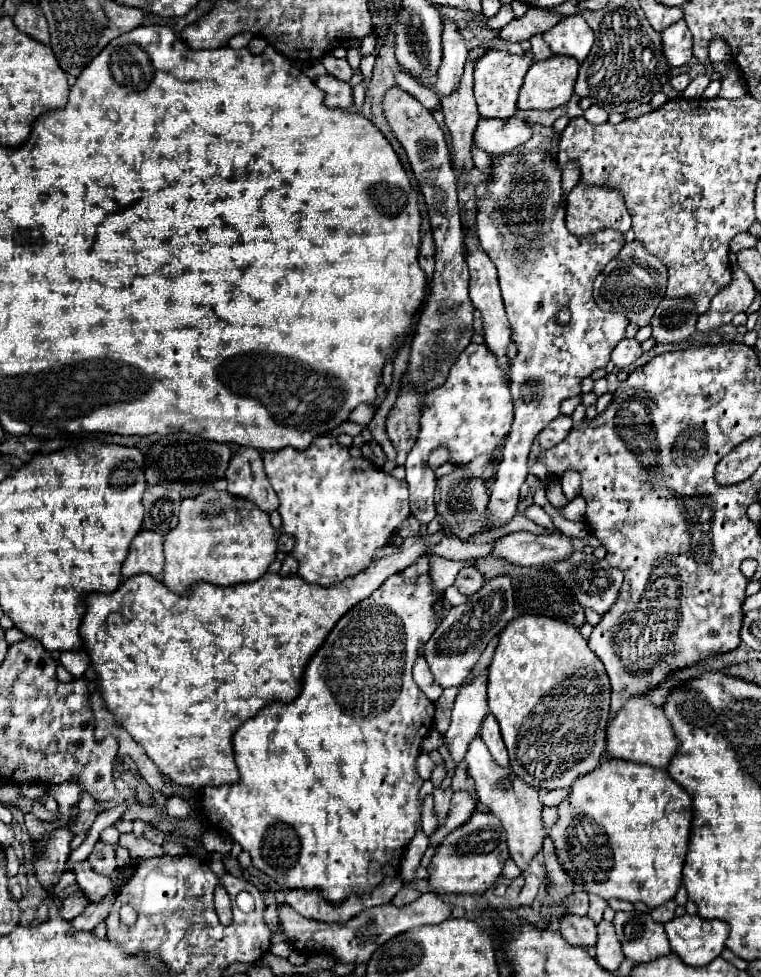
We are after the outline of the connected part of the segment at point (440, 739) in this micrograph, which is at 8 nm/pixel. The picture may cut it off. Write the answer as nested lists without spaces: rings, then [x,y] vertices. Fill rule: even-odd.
[[[433,729],[422,741],[422,748],[420,744],[420,749],[423,752],[424,747],[424,752],[428,754],[432,750],[437,750],[443,744],[444,744],[444,735],[439,733],[437,730]]]

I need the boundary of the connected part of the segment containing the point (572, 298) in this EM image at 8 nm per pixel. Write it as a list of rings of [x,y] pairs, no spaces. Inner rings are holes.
[[[544,147],[540,149],[532,149],[532,151],[524,151],[520,153],[518,149],[510,151],[510,153],[504,153],[504,157],[500,161],[494,161],[494,177],[488,179],[486,183],[478,185],[476,189],[476,195],[478,195],[478,217],[476,217],[476,231],[478,231],[478,239],[480,239],[480,245],[482,249],[486,251],[486,255],[492,259],[492,263],[496,265],[496,271],[498,271],[498,281],[500,281],[500,291],[502,291],[502,299],[504,299],[504,307],[506,307],[506,313],[508,313],[508,321],[510,321],[510,327],[512,327],[512,339],[514,343],[518,345],[518,355],[516,359],[512,359],[512,381],[510,381],[510,393],[512,393],[512,401],[514,401],[514,421],[512,421],[512,429],[508,433],[508,439],[504,443],[504,453],[502,453],[502,463],[498,465],[498,473],[496,473],[496,479],[494,479],[494,485],[490,489],[490,501],[488,501],[488,507],[486,507],[486,527],[490,531],[498,531],[502,527],[508,525],[508,521],[518,513],[518,493],[520,493],[520,487],[522,483],[526,481],[528,477],[528,453],[530,453],[530,445],[532,441],[536,439],[536,435],[552,421],[560,415],[560,403],[568,397],[576,397],[580,395],[580,381],[584,377],[588,377],[594,369],[600,369],[600,367],[606,367],[608,361],[610,361],[610,353],[614,349],[614,345],[624,339],[624,329],[628,325],[628,319],[622,317],[622,313],[606,313],[602,311],[596,301],[594,301],[594,295],[592,295],[592,283],[594,279],[598,277],[598,273],[618,255],[620,247],[624,245],[622,239],[624,235],[622,233],[616,233],[616,231],[604,231],[604,233],[596,233],[592,237],[574,237],[568,233],[566,225],[564,225],[564,215],[566,215],[566,209],[564,209],[564,197],[562,197],[562,187],[560,187],[560,167],[556,163],[550,161],[548,157],[548,151]],[[562,309],[568,309],[570,311],[570,321],[566,325],[558,323],[556,315],[558,311]]]

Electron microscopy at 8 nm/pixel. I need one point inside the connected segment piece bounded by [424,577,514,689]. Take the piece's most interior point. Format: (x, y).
(452, 651)

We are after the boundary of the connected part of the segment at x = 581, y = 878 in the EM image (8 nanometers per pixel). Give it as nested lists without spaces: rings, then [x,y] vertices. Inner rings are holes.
[[[604,759],[594,771],[572,783],[568,797],[556,807],[556,811],[558,821],[552,825],[548,837],[554,843],[558,863],[574,885],[584,889],[588,895],[598,895],[606,901],[642,901],[648,907],[658,907],[674,899],[682,883],[682,867],[688,851],[692,799],[664,769],[622,759]]]

